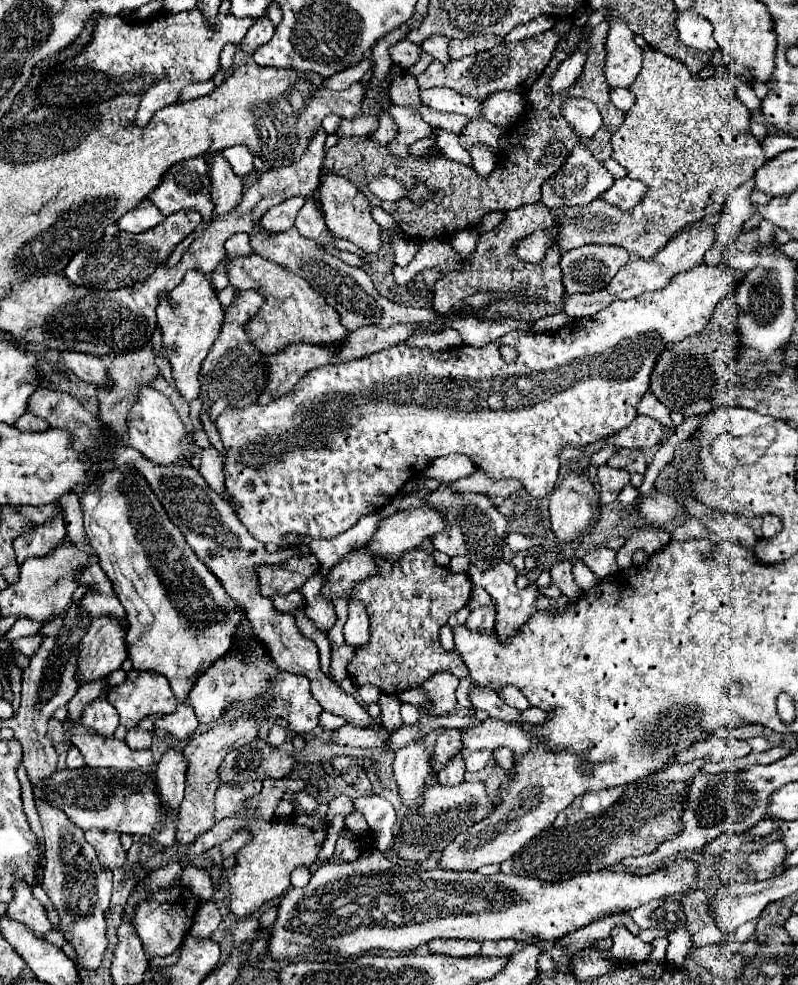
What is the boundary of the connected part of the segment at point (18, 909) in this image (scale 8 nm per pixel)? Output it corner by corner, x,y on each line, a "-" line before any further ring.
16,880
12,886
12,900
8,902
6,908
6,918
14,920
14,922
22,922
26,924
26,928
36,936
42,938
54,930
52,922
46,916
44,906
40,904
40,900
32,894
32,884
28,884
26,880

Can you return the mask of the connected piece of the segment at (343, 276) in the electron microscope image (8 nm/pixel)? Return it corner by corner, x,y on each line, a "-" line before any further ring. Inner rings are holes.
290,228
282,234
278,234
278,238
270,238
270,242
266,242
266,238
250,238
250,244
252,244
254,252
258,252
262,258
268,258
268,260
292,270
294,274
306,278
306,282
310,282
310,286
314,286
314,290
318,290
326,298
326,302
330,306
334,306
334,310
338,310
342,324
348,330
358,330
362,326
388,328
392,324
426,326
428,322
430,324
434,320
438,322
438,314
432,308
402,306
402,304
390,302
374,288
370,276
364,270
346,266
340,258
334,258
332,254
324,252
320,244
302,238
296,228

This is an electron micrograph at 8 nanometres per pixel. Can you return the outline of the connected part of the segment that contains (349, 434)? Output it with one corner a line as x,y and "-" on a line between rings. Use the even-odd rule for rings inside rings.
698,264
690,270
684,270
682,274
676,274
674,278
670,278
670,284
662,290
650,292
650,294
640,294
638,298
632,300
624,300
624,302
612,302
608,308
600,310
598,314
590,316
590,318
576,318
570,324
566,324
564,328
560,328
558,332
552,334
538,334
538,336
528,336
522,332
512,330
510,334
502,336
498,342
490,342
488,346
482,348
470,348
470,346
460,346
460,348
452,348
452,350
444,350
444,352
434,352
428,348
410,348
406,344
400,346
392,346
380,352
374,352
366,358
358,358
358,360
350,360
350,362
340,362
340,364
326,364
320,366
316,370
310,370
308,374
304,374
298,384
292,388
292,392
288,392
286,396
270,402
268,406
248,406
244,410
224,410
222,418
218,418
216,428
220,432
224,450
226,450
226,460
224,460
224,476
226,476
226,490
232,496
234,502
238,502
240,510
238,510
238,518
242,520
242,524
246,524
248,532
258,538
260,542
268,544
280,544
284,540
294,542
296,536
312,536
312,538
332,538
348,528
352,528
362,516
368,516
376,510
380,510
382,506
386,506
388,502
392,502
392,498
402,490
402,486
420,476
436,458
440,456
448,456
454,452
466,454
478,468
486,470
486,474
494,480
502,480
502,478
514,478
520,480
524,484
524,488
528,490
530,496
534,498
544,498
552,492
552,488
556,486
558,480
558,450
560,446
568,444
568,446
578,446
578,444
588,444
594,440
600,440
608,434
614,434
622,428
626,428
634,418
636,418
636,410
638,404
642,400
642,396
648,390
648,382
650,382
650,372
654,366
656,356
664,350
664,346
668,342
676,342
682,340
686,336
698,334
712,318
714,306
732,292
734,286
740,284
740,280
746,276
746,272
742,274
734,274
730,268
716,264
716,266
708,266
708,264
-
500,346
512,346
518,350
518,360
514,364
506,364
500,356

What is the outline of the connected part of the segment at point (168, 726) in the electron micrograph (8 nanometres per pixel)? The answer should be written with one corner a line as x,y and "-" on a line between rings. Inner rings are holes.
182,704
174,710
174,714
166,714
160,720
156,720
156,728
164,728
176,740
188,740
196,732
198,720
194,716
194,710

